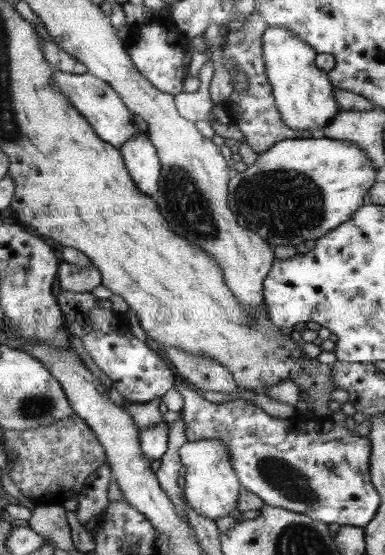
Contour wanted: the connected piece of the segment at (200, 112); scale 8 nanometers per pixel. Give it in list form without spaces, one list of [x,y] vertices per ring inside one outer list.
[[[209,59],[200,69],[198,75],[200,87],[196,92],[183,92],[176,94],[179,103],[179,110],[183,116],[190,121],[198,122],[198,120],[207,121],[209,114],[215,107],[209,92],[211,79],[213,79],[214,60]]]

